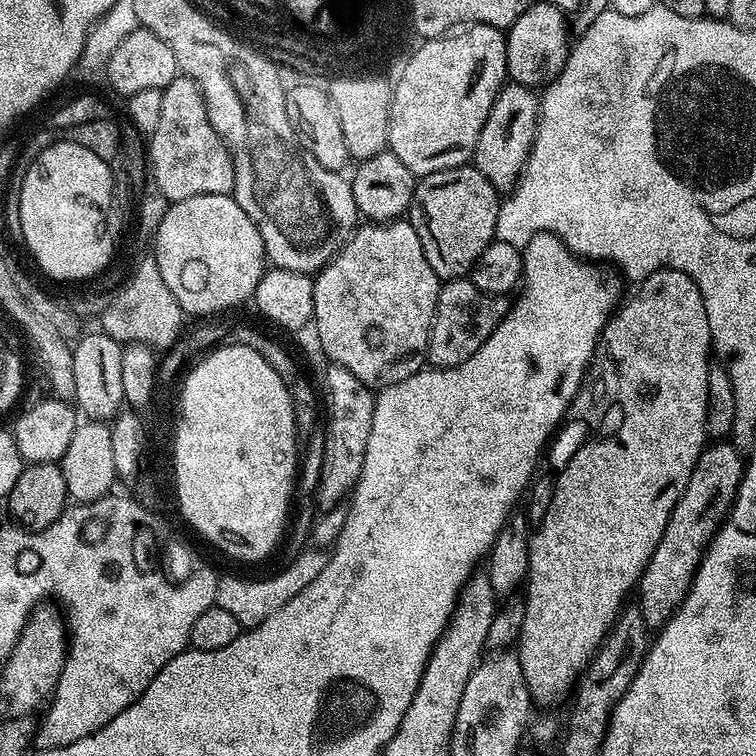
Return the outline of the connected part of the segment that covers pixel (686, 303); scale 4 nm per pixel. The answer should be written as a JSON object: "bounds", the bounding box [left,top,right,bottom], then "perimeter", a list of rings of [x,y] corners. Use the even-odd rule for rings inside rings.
{"bounds":[518,268,713,705],"perimeter":[[[660,268],[646,278],[628,301],[615,309],[614,318],[609,319],[604,327],[602,337],[602,354],[608,358],[606,366],[593,367],[590,375],[580,386],[580,392],[574,401],[574,416],[588,427],[588,437],[584,445],[568,460],[568,465],[560,472],[556,480],[556,489],[548,500],[548,509],[540,520],[540,529],[531,533],[528,542],[528,579],[526,592],[523,597],[524,621],[518,641],[518,657],[521,662],[522,672],[525,674],[526,686],[529,688],[531,699],[538,705],[556,704],[564,695],[567,697],[573,691],[574,685],[581,672],[587,668],[592,660],[592,655],[600,647],[600,643],[606,638],[606,634],[614,626],[621,608],[625,607],[628,595],[633,595],[634,589],[639,585],[640,576],[644,573],[644,567],[650,562],[662,534],[666,530],[666,522],[682,494],[686,490],[686,482],[694,470],[694,466],[700,461],[700,454],[706,447],[707,430],[707,374],[710,365],[710,353],[713,351],[712,335],[710,334],[710,322],[706,322],[706,306],[702,302],[702,294],[698,286],[682,270],[673,268]]]}

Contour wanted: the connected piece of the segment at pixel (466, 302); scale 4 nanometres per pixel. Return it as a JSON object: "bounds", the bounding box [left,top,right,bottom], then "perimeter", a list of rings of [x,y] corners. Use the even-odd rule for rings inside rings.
{"bounds":[427,278,509,368],"perimeter":[[[461,278],[441,283],[436,313],[428,332],[427,363],[433,368],[453,368],[466,362],[466,358],[470,358],[470,354],[474,354],[474,350],[478,350],[478,346],[490,338],[490,334],[494,334],[498,322],[502,322],[509,307],[508,296],[486,294],[478,290],[471,279]]]}

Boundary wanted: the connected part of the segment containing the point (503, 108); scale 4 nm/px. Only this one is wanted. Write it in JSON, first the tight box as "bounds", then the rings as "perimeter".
{"bounds":[474,83,540,194],"perimeter":[[[505,83],[482,126],[482,134],[478,134],[474,157],[474,166],[496,187],[497,192],[507,194],[516,187],[524,173],[539,121],[540,96],[525,84]]]}

